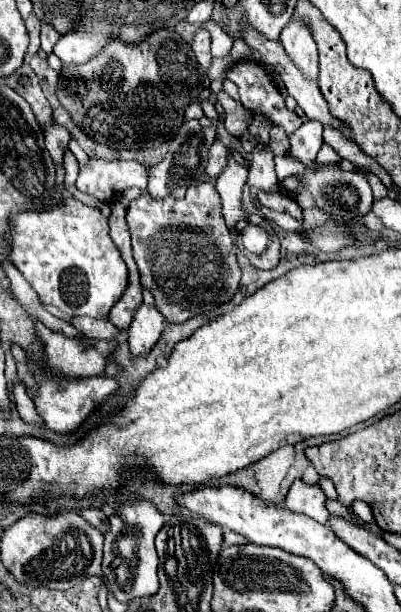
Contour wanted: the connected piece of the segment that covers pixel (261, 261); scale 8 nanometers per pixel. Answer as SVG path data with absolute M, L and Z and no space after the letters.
M271 231L271 243L269 247L261 253L261 255L255 255L255 253L249 253L245 249L241 249L245 253L245 257L253 263L253 267L257 269L275 269L277 263L279 263L279 239L277 235Z

